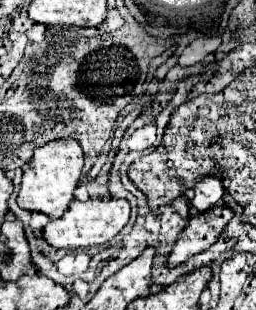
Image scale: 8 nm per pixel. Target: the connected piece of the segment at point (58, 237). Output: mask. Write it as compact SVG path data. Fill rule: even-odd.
M92 198L92 200L86 200L86 202L72 200L64 216L52 218L44 226L42 236L54 248L96 246L96 244L104 244L110 238L114 238L126 226L128 218L130 218L130 204L126 200L116 200L116 198L108 198L108 200Z

